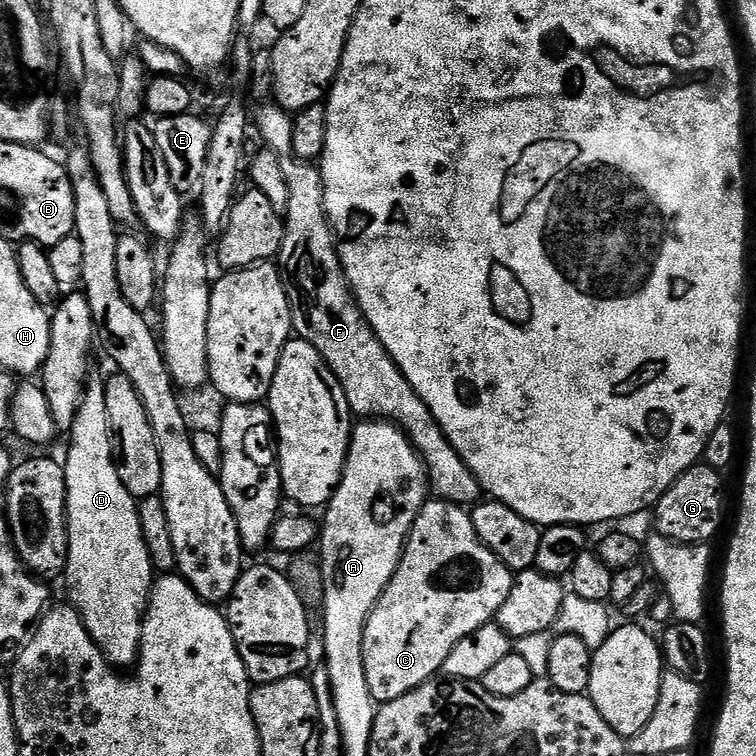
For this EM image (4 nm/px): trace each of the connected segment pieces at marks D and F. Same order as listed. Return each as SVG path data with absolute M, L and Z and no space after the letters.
M94 378L85 383L80 409L70 429L72 445L68 448L68 461L65 459L62 464L68 491L68 560L64 563L62 580L68 583L71 607L80 615L80 621L92 641L100 647L104 659L113 666L132 666L140 655L140 626L154 583L154 569L139 524L138 501L128 493L126 486L122 486L118 470L112 463L112 433L108 426L104 385L103 379Z
M272 102L257 108L260 109L256 112L256 128L260 131L261 138L264 139L263 147L280 157L282 178L286 178L288 210L282 216L283 236L278 253L278 267L290 302L295 335L299 339L310 342L310 346L318 350L318 354L328 367L331 379L335 381L342 393L342 400L347 411L349 408L354 415L360 416L356 418L375 418L391 422L408 437L408 441L416 449L426 469L427 483L431 491L432 488L436 491L433 493L439 499L461 506L475 505L482 496L480 484L472 477L472 472L464 465L452 443L445 438L444 431L438 426L438 422L432 417L430 410L422 402L422 398L418 398L410 382L406 382L406 378L400 373L400 367L389 358L382 342L372 333L368 321L360 313L360 307L357 306L352 289L348 286L348 279L344 277L344 271L336 253L336 240L324 214L324 183L320 180L319 167L306 160L297 160L292 155L292 116Z

